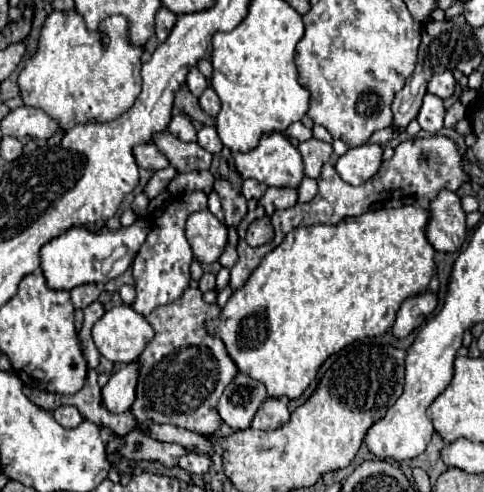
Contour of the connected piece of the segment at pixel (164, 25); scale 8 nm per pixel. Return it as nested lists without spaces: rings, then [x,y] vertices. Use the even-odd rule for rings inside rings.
[[[160,8],[156,14],[156,36],[160,42],[164,42],[176,22],[176,14],[170,12],[168,8]]]

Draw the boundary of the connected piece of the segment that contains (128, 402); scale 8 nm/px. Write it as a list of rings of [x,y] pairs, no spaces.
[[[140,360],[126,364],[122,370],[114,372],[108,384],[102,388],[102,402],[112,414],[122,414],[130,410],[136,398],[136,384],[138,384]]]

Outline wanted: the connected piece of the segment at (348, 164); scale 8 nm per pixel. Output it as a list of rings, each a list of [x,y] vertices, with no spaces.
[[[362,144],[350,148],[344,156],[336,160],[336,172],[348,184],[364,184],[378,174],[382,166],[382,146],[380,144]]]

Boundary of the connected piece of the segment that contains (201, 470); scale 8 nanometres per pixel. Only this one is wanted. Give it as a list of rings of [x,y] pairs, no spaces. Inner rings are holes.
[[[188,452],[180,458],[178,462],[188,474],[208,474],[212,468],[212,460],[210,456],[204,454],[196,454],[196,452]]]

